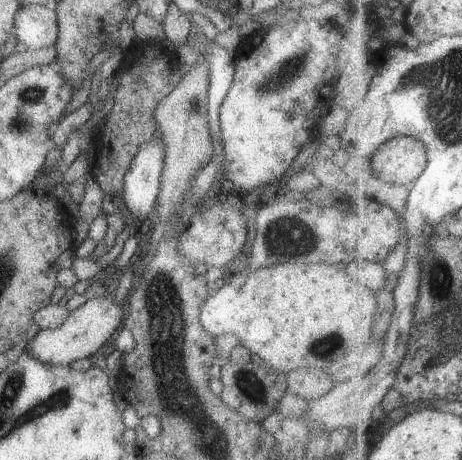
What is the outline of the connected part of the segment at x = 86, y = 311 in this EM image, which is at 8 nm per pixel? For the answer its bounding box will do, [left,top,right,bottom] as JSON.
[24,292,125,366]

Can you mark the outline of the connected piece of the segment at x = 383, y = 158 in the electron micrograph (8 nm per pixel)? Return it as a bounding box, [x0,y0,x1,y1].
[373,136,428,187]

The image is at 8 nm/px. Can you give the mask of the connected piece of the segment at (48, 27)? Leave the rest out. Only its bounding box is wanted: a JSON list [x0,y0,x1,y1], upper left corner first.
[15,3,58,49]

